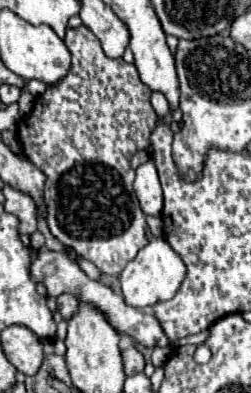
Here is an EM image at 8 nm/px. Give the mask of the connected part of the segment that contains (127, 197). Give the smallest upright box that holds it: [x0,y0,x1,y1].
[18,28,158,276]

